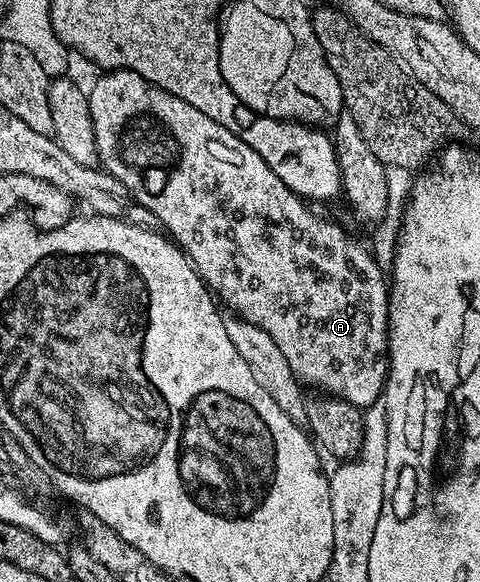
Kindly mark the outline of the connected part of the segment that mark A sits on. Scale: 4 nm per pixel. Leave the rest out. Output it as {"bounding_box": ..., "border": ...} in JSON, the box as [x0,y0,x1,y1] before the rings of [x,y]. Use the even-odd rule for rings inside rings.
{"bounding_box":[88,70,390,408],"border":[[[108,70],[101,76],[103,78],[88,90],[92,128],[101,169],[116,176],[116,180],[120,180],[120,184],[128,188],[130,197],[134,201],[139,202],[144,208],[148,208],[148,212],[158,217],[161,229],[190,259],[194,269],[198,271],[203,282],[210,287],[223,307],[226,305],[237,317],[248,320],[250,324],[256,324],[256,328],[264,328],[264,332],[268,332],[268,336],[276,340],[276,345],[280,347],[280,352],[284,352],[284,357],[287,358],[299,383],[307,387],[308,385],[315,386],[313,388],[315,391],[331,394],[333,398],[342,398],[359,408],[375,405],[383,397],[388,377],[386,325],[390,300],[383,267],[378,265],[373,253],[367,247],[365,250],[344,227],[337,226],[326,218],[317,218],[309,210],[311,207],[298,195],[293,194],[284,184],[284,180],[280,180],[280,176],[276,176],[276,172],[272,172],[272,168],[264,164],[264,160],[260,160],[257,152],[252,152],[252,148],[248,148],[244,140],[228,132],[224,124],[216,124],[216,120],[204,116],[200,108],[192,108],[192,104],[180,100],[180,96],[172,96],[172,92],[153,86],[148,80],[144,80],[144,76],[131,70]]]}

